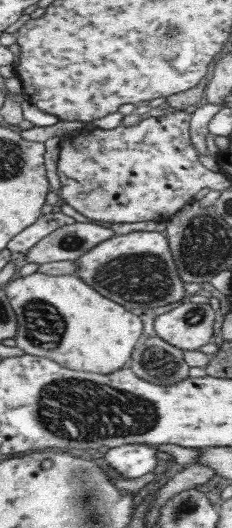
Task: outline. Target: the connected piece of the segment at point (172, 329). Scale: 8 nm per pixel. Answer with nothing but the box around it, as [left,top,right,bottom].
[155,301,214,351]

